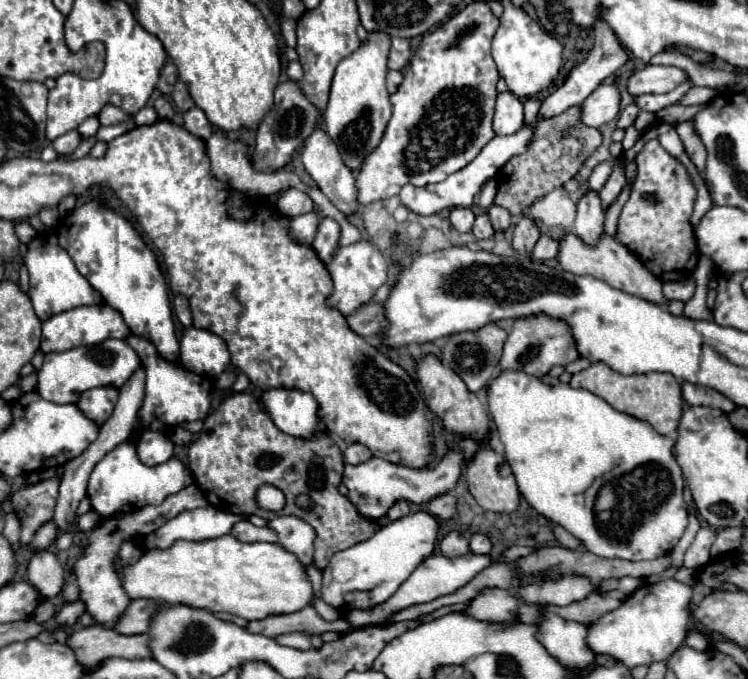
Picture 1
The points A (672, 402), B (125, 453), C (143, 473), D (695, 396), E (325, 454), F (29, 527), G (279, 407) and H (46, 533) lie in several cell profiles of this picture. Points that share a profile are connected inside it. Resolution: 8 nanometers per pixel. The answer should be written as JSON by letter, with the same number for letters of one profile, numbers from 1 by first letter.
{"A":1,"B":2,"C":2,"D":3,"E":4,"F":5,"G":6,"H":7}

